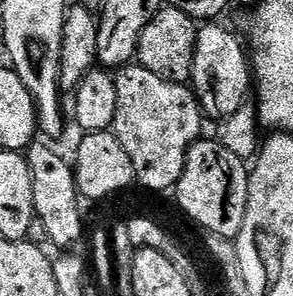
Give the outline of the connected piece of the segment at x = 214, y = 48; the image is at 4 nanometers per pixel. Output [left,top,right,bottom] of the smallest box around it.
[191,23,252,121]

